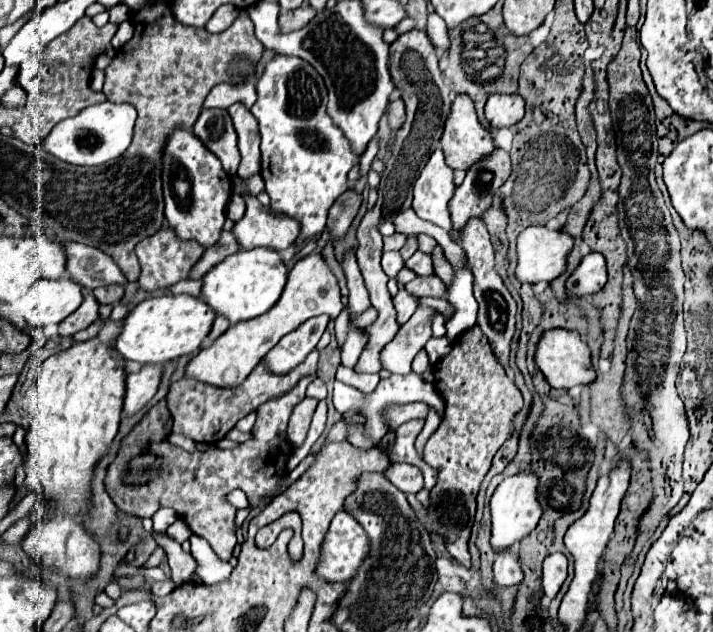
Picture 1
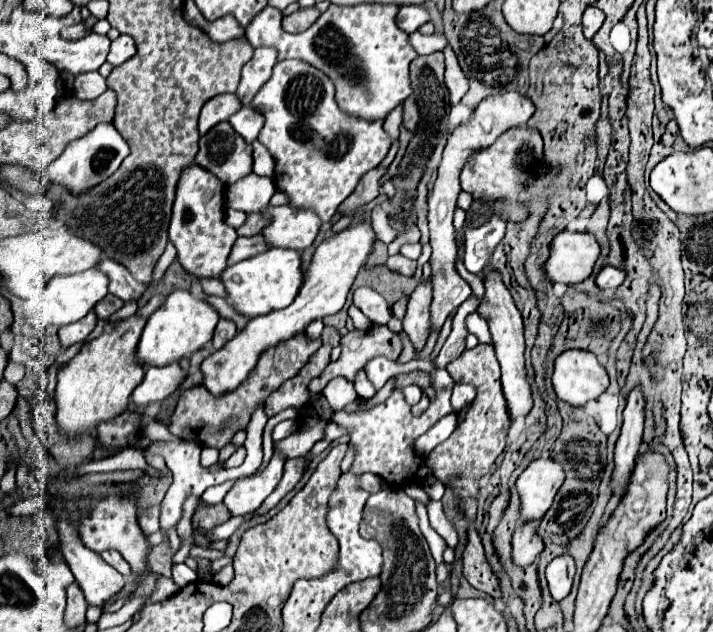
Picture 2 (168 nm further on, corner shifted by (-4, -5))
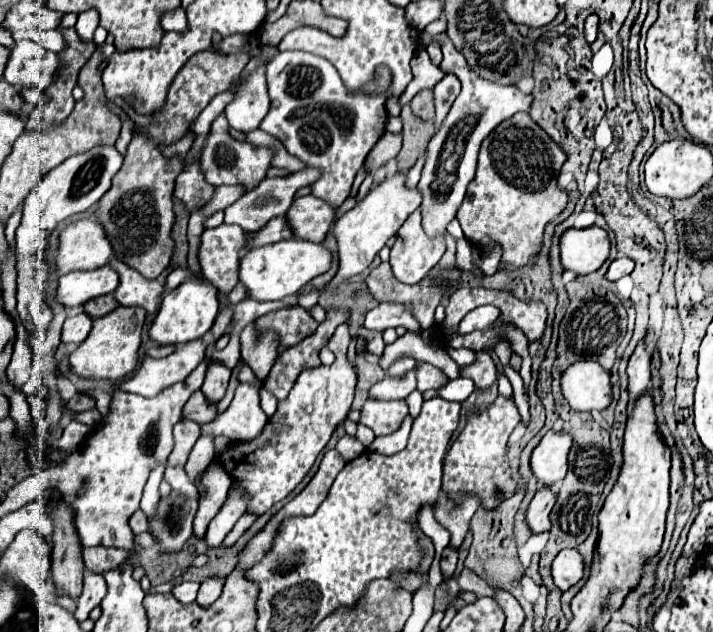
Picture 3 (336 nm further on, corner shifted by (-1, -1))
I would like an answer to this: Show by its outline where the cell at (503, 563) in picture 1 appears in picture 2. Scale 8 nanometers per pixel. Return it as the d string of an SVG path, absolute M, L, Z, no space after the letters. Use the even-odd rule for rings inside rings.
M520 524L516 526L514 540L512 540L512 558L520 566L528 566L534 562L534 558L544 550L544 542L538 534L538 528L532 524Z

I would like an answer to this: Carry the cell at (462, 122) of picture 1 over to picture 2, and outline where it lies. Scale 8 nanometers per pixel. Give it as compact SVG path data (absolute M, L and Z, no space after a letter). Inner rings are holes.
M516 126L512 130L506 130L490 148L478 150L462 168L460 182L462 190L472 194L474 200L490 204L494 216L518 224L530 216L524 200L520 200L520 194L526 190L528 182L540 178L546 170L548 166L544 162L540 132L536 128Z

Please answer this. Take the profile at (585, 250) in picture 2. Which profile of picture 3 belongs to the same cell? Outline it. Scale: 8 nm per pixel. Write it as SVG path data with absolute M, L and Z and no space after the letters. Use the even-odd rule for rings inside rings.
M569 228L559 238L561 266L575 274L595 272L609 256L609 238L603 228Z

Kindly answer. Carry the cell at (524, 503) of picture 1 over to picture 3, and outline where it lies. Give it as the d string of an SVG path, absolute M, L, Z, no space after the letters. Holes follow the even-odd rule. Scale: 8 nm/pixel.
M547 432L531 454L531 472L541 486L553 486L567 474L567 454L571 438L565 432Z

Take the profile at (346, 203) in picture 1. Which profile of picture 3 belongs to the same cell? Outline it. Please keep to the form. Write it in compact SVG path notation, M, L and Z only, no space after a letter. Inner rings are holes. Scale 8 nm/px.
M385 132L383 138L369 152L369 156L365 160L365 172L369 174L369 172L385 166L389 160L393 160L399 154L399 150L401 150L401 134Z

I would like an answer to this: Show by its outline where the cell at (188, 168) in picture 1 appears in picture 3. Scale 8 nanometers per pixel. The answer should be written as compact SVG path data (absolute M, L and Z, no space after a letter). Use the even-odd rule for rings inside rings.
M217 226L205 228L197 250L197 260L205 280L215 284L225 300L225 290L231 290L237 278L239 250L245 246L245 232L239 226Z

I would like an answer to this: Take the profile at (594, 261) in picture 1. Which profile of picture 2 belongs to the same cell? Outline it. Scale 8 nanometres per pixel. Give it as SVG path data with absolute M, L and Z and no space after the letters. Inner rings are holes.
M604 266L596 278L596 284L602 288L602 290L616 290L622 282L624 282L626 274L622 268L616 268L616 266Z

